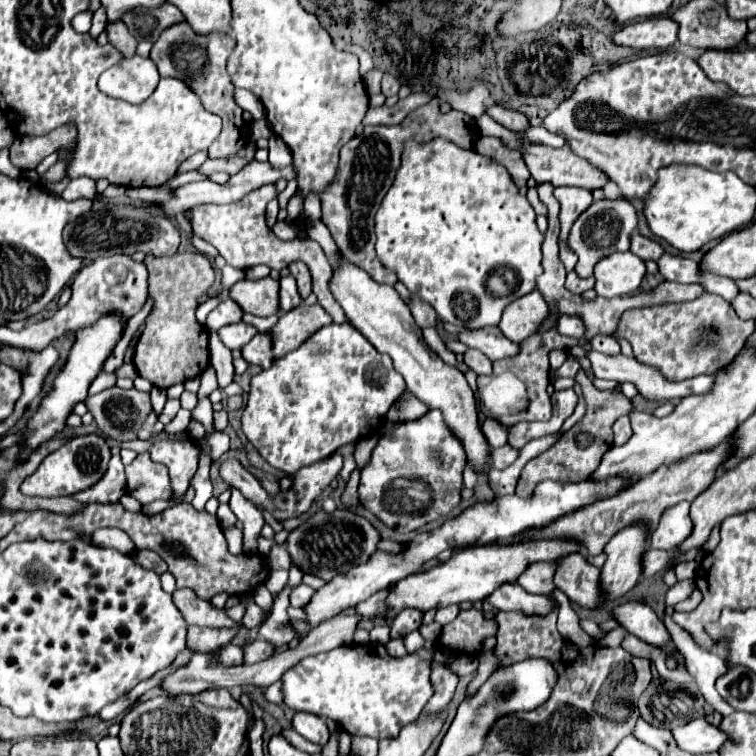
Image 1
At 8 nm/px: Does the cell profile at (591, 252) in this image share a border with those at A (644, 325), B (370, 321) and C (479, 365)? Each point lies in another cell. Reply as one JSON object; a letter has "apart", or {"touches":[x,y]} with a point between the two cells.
{"A":"apart","B":"apart","C":"apart"}

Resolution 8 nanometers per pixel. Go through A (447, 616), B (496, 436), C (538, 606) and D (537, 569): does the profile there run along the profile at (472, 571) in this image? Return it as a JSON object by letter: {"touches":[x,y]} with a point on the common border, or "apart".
{"A":{"touches":[447,606]},"B":"apart","C":{"touches":[498,586]},"D":{"touches":[532,562]}}

